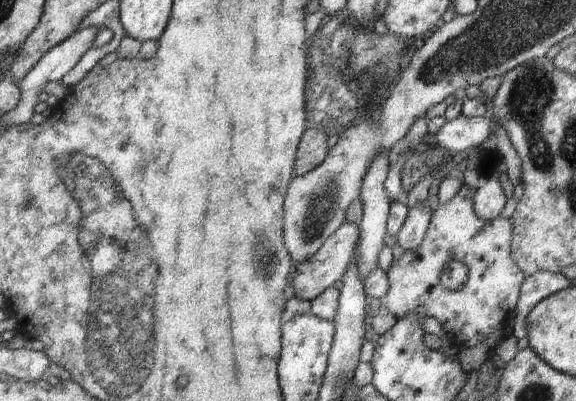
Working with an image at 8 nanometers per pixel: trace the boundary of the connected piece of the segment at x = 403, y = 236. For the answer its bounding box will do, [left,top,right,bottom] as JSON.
[396,201,431,253]

